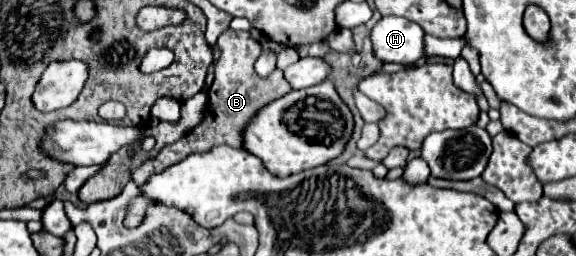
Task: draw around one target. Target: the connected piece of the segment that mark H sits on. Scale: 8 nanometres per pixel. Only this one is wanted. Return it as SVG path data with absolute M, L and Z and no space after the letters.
M382 16L372 30L374 54L382 62L412 64L424 56L426 32L416 24L400 16Z

